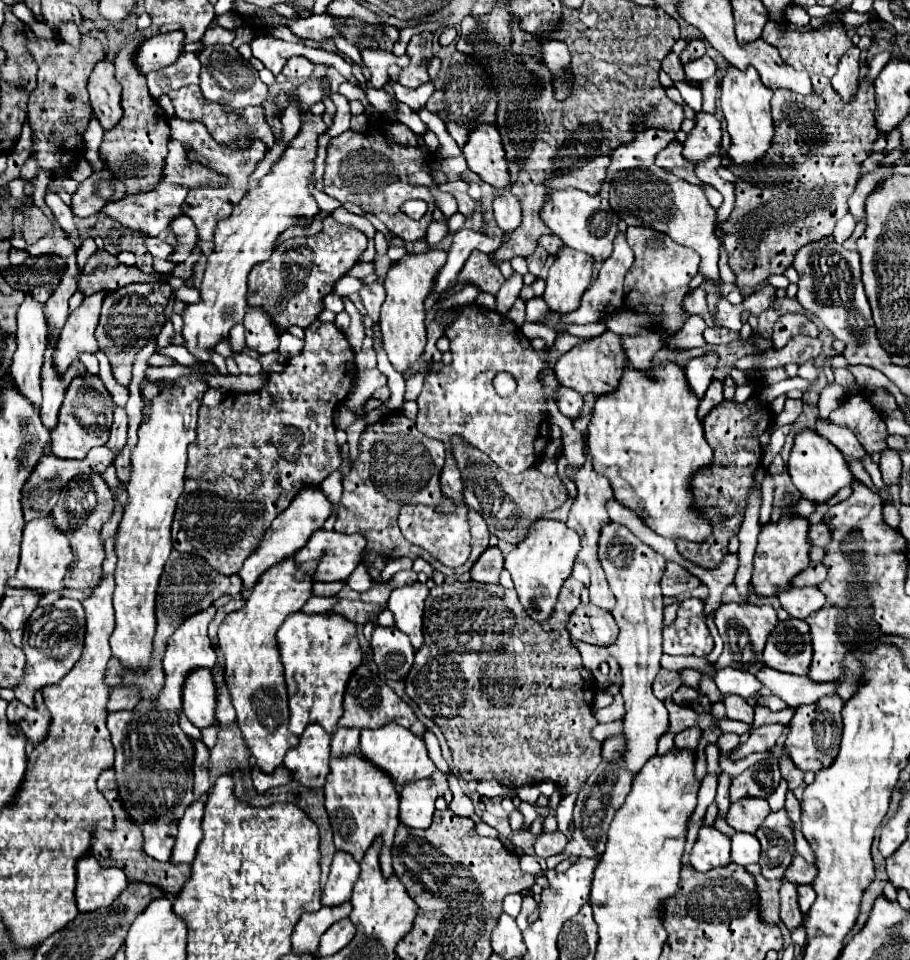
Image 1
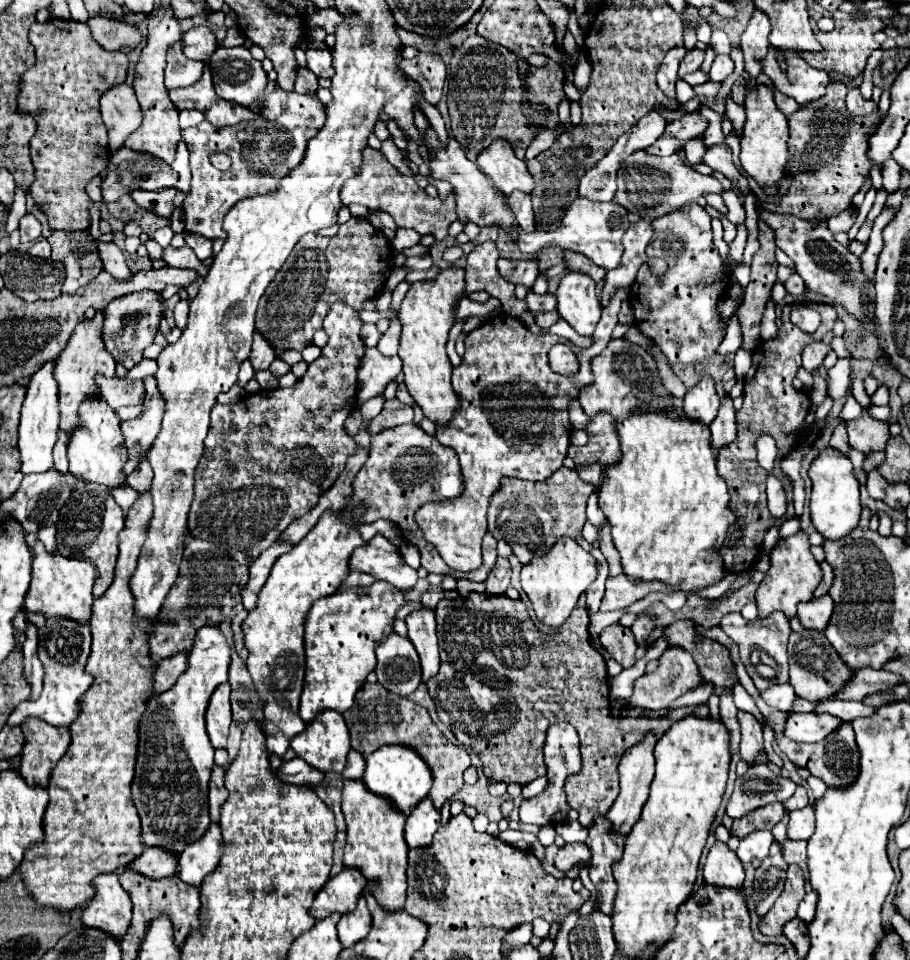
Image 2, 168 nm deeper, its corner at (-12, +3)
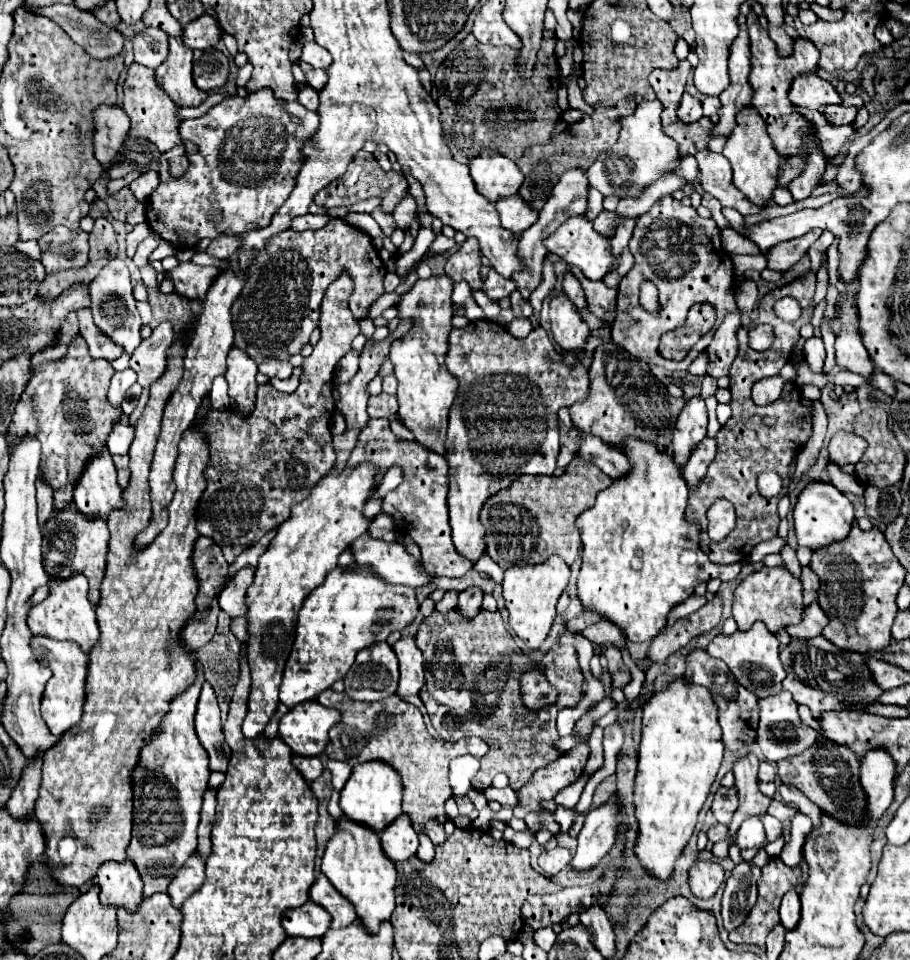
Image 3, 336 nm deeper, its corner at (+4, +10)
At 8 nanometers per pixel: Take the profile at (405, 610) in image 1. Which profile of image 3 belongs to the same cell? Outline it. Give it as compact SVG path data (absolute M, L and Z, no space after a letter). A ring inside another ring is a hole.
M402 638L400 642L396 642L394 652L400 664L400 684L396 696L404 700L408 696L418 694L424 686L424 658L422 652L416 648L414 638Z

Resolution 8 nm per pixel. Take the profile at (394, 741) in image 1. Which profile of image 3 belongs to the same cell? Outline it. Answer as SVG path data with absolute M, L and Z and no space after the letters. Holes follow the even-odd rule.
M368 762L354 768L350 780L340 792L340 808L344 816L356 824L364 824L374 832L382 832L402 814L402 782L394 768L382 762Z

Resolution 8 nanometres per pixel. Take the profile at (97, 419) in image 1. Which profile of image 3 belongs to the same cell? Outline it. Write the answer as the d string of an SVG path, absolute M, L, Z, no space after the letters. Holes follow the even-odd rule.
M104 448L94 456L74 490L74 504L86 518L102 518L116 508L124 508L122 488L116 482L116 468L110 452Z

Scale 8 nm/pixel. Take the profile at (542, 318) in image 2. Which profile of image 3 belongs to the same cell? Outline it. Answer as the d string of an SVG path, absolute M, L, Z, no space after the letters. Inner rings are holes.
M514 318L514 320L506 326L506 330L508 330L514 338L524 340L524 338L530 334L532 324L530 324L530 320L526 320L526 318Z

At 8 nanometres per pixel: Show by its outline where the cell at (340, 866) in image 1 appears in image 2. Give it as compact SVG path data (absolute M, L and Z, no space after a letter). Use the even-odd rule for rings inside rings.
M344 867L342 873L338 873L336 877L332 877L316 895L314 903L312 903L312 915L316 919L324 919L330 913L338 911L338 913L350 913L362 891L366 887L364 875L360 875L360 871L352 869L352 867Z

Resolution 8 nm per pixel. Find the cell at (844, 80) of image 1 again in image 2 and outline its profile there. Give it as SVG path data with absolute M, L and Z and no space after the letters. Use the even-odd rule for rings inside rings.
M848 87L848 95L846 95L846 107L852 115L868 115L874 109L878 109L878 105L874 101L866 101L860 93L858 87Z

